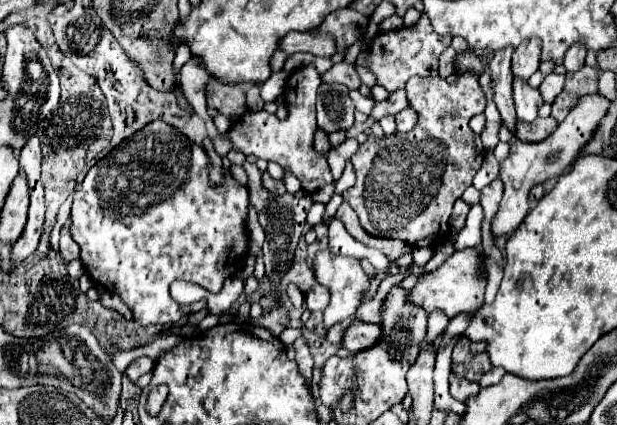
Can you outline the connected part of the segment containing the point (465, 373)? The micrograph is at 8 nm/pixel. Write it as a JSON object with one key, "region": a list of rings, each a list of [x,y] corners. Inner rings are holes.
{"region":[[[461,337],[457,341],[457,345],[453,347],[453,369],[451,373],[455,377],[461,377],[461,379],[467,379],[467,381],[479,381],[483,377],[485,371],[489,371],[493,365],[489,361],[487,355],[473,355],[473,353],[467,353],[467,337]],[[459,351],[465,351],[465,353],[459,353]]]}

